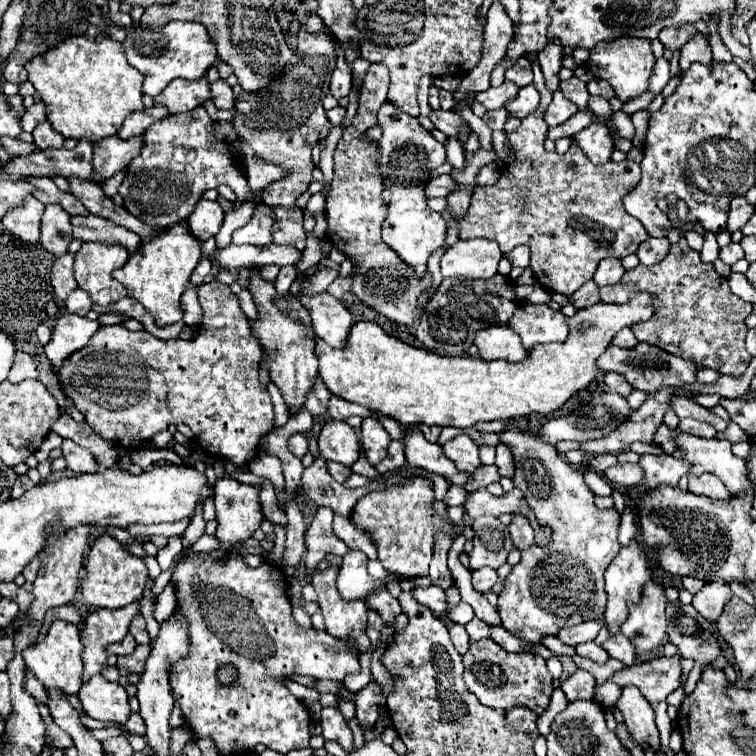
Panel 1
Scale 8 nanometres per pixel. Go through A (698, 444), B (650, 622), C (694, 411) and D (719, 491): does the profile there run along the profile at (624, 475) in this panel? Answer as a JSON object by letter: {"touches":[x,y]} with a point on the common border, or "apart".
{"A":"apart","B":"apart","C":"apart","D":"apart"}

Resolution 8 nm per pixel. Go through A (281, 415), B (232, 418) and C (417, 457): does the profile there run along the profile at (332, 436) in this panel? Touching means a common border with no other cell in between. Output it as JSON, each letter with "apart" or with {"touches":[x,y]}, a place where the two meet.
{"A":"apart","B":"apart","C":"apart"}

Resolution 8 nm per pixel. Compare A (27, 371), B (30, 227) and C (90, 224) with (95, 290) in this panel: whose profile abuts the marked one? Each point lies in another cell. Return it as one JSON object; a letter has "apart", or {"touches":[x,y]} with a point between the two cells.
{"A":"apart","B":"apart","C":{"touches":[109,244]}}

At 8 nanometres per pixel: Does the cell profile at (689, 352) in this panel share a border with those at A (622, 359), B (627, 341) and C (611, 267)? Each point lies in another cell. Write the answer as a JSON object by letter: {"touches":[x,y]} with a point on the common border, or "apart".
{"A":{"touches":[669,353]},"B":{"touches":[634,334]},"C":{"touches":[614,283]}}

